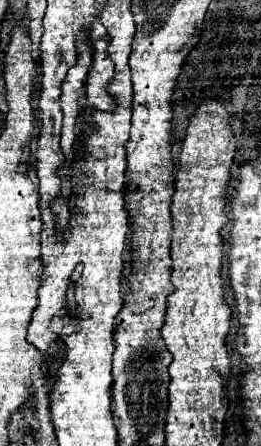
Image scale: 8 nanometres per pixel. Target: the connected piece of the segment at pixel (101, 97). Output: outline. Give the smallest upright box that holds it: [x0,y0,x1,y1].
[86,21,114,111]

